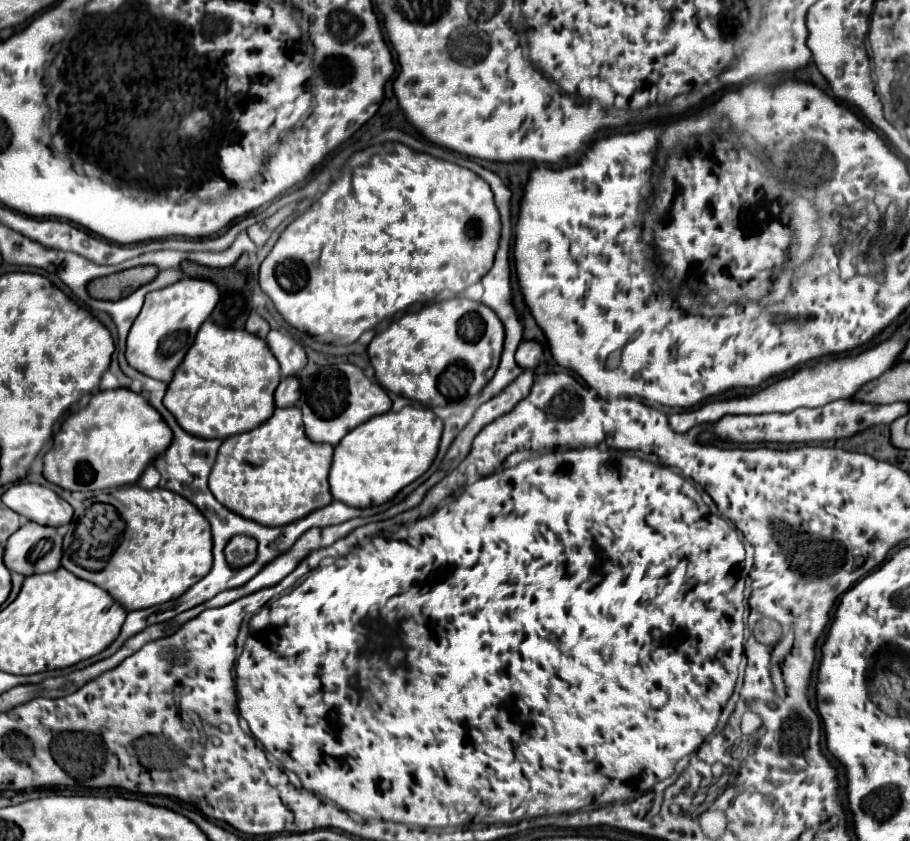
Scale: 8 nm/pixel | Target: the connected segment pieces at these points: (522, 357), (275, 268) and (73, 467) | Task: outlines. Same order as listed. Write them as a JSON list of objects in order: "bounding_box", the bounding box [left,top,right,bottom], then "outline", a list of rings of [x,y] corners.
[{"bounding_box":[516,342,542,370],"outline":[[[522,342],[520,348],[516,350],[516,364],[522,368],[522,370],[528,370],[528,368],[536,368],[542,360],[542,346],[538,342]]]},{"bounding_box":[260,142,500,346],"outline":[[[386,142],[386,144],[370,146],[362,152],[356,152],[346,162],[346,166],[342,170],[342,178],[332,182],[330,188],[300,218],[296,218],[294,222],[288,224],[288,228],[282,232],[282,236],[274,244],[272,252],[266,256],[266,260],[260,266],[260,288],[270,296],[278,314],[292,328],[310,334],[314,340],[318,340],[322,344],[344,346],[344,344],[356,342],[366,330],[374,330],[380,322],[384,322],[386,318],[392,318],[396,312],[408,308],[410,304],[430,302],[444,290],[448,290],[452,294],[460,294],[468,286],[480,282],[492,268],[492,260],[494,260],[494,254],[498,248],[498,238],[500,238],[500,214],[496,212],[492,190],[480,176],[476,176],[468,168],[458,166],[454,162],[440,160],[440,158],[434,158],[424,152],[416,152],[416,150],[408,148],[406,144]]]},{"bounding_box":[42,388,172,492],"outline":[[[128,388],[102,390],[92,394],[90,402],[84,408],[70,412],[70,416],[64,420],[60,432],[54,436],[54,446],[42,458],[44,478],[60,488],[78,492],[134,484],[142,476],[142,470],[156,456],[160,456],[160,452],[164,452],[168,440],[172,440],[172,430],[168,428],[168,424],[164,424],[164,418],[140,394]]]}]

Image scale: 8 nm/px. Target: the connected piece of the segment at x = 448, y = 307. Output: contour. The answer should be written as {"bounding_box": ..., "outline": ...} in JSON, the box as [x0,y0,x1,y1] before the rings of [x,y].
{"bounding_box":[368,298,504,406],"outline":[[[452,298],[436,302],[420,312],[406,314],[380,332],[368,346],[370,362],[376,370],[378,382],[394,394],[418,400],[424,406],[446,406],[476,396],[496,374],[504,344],[504,326],[498,316],[484,304],[468,298]]]}

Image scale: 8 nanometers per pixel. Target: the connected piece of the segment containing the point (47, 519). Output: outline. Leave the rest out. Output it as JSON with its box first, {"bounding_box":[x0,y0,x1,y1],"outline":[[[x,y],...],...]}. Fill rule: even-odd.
{"bounding_box":[2,482,72,526],"outline":[[[20,482],[2,494],[2,502],[18,514],[38,524],[62,526],[72,520],[72,506],[46,486]]]}

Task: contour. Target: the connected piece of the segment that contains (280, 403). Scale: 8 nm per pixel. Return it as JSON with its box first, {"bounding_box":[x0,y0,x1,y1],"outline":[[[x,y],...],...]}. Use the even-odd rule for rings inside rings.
{"bounding_box":[276,378,300,408],"outline":[[[288,378],[282,380],[280,386],[276,388],[276,406],[278,408],[290,408],[298,402],[300,398],[300,380],[298,378]]]}

